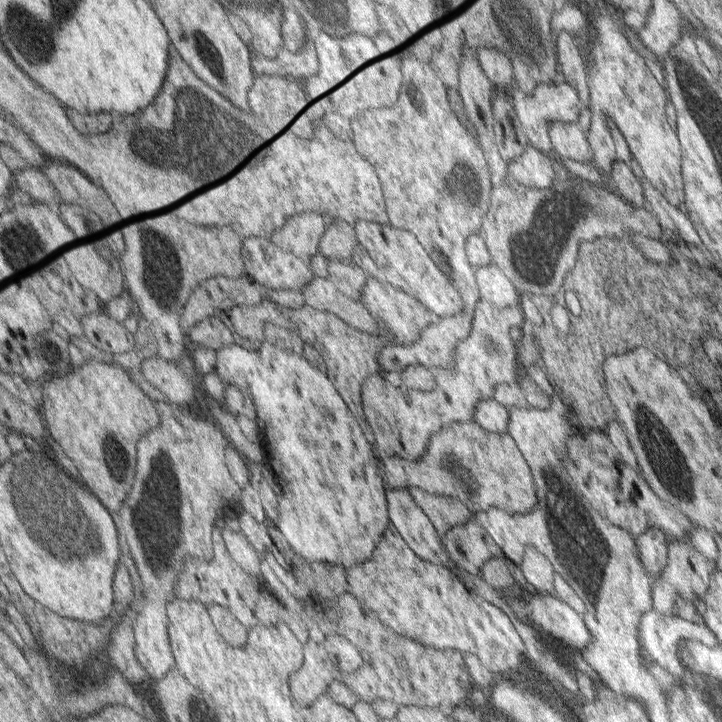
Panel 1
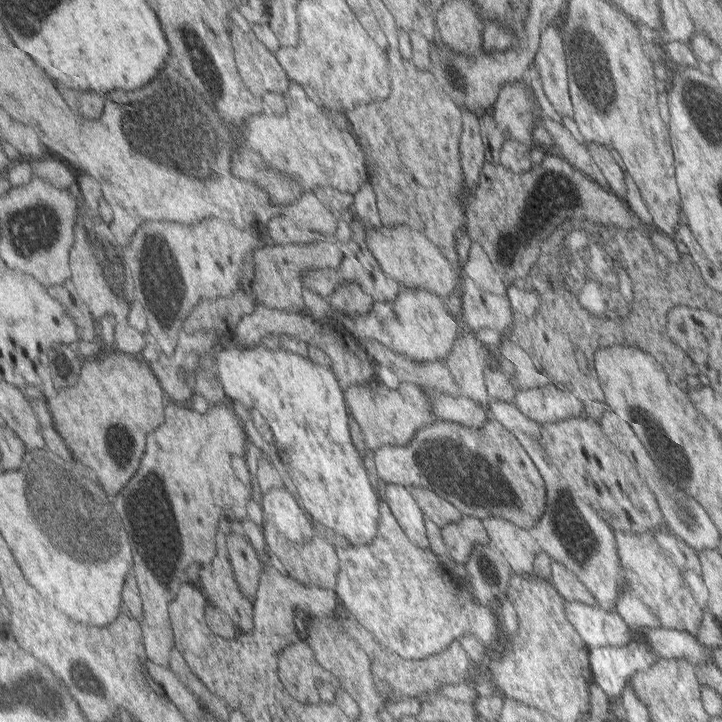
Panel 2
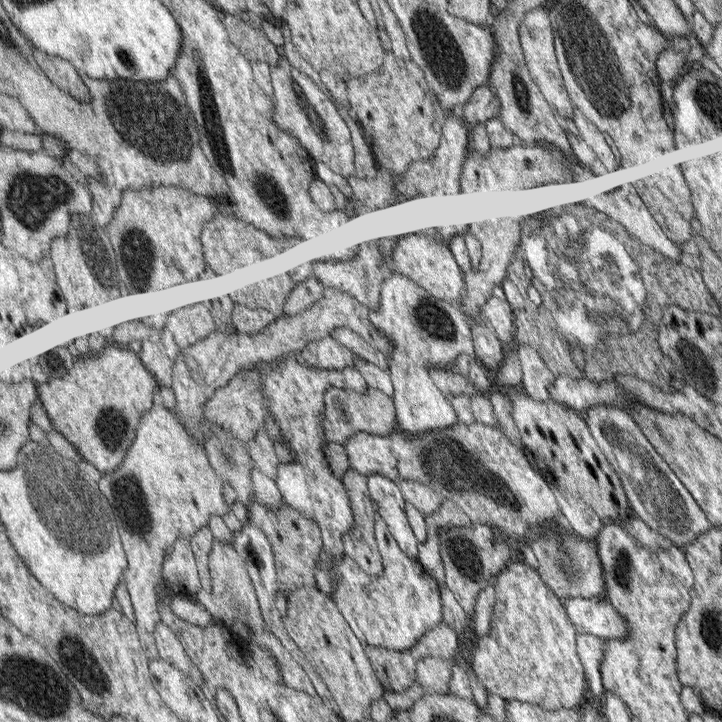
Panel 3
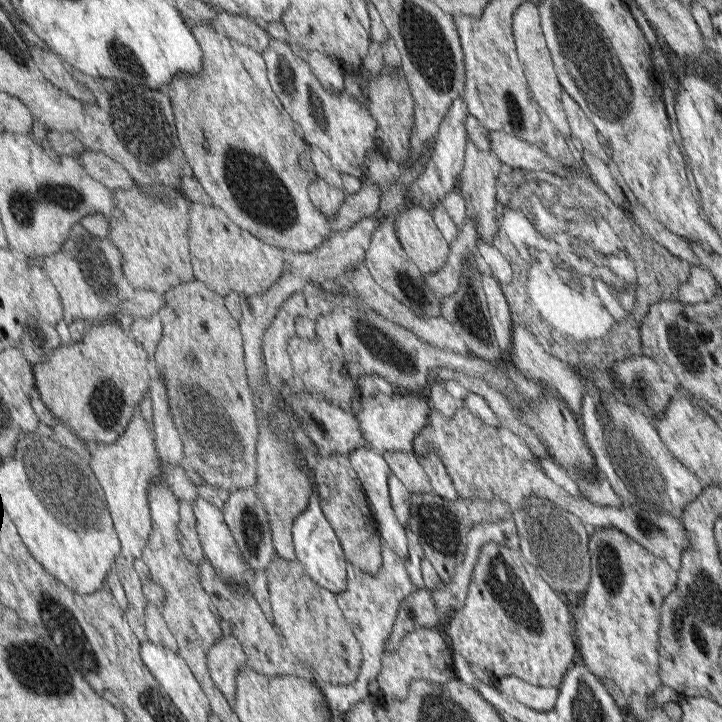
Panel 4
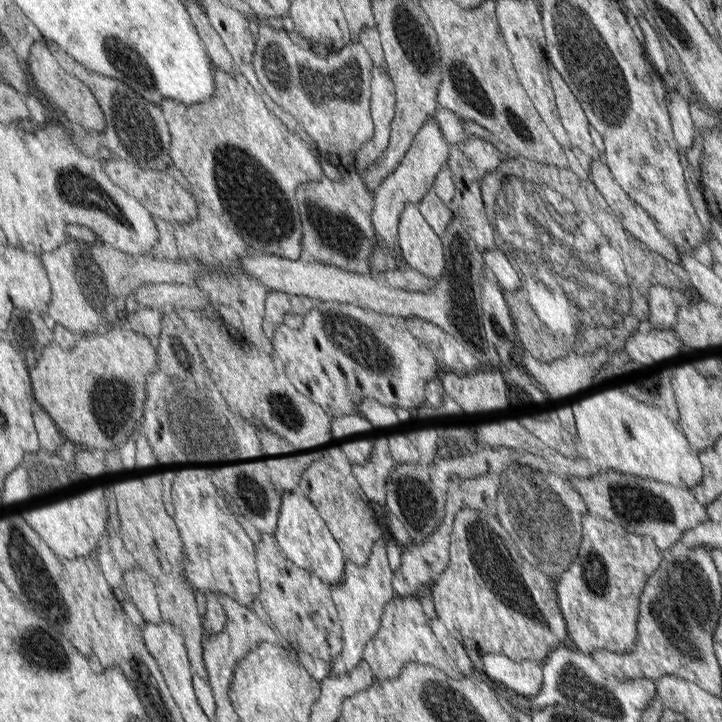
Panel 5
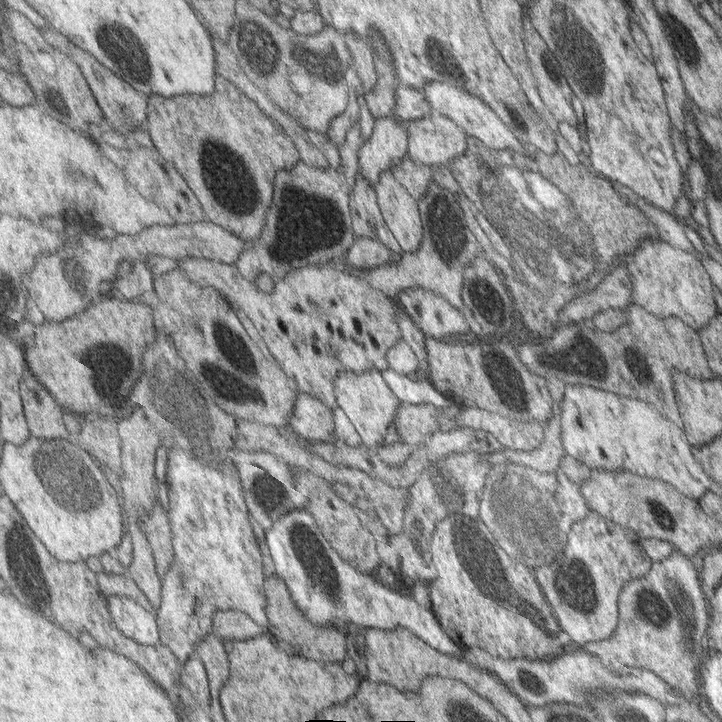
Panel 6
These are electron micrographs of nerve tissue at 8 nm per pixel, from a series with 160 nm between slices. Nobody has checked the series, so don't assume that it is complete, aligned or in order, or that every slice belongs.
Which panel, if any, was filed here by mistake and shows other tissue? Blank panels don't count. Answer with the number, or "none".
none

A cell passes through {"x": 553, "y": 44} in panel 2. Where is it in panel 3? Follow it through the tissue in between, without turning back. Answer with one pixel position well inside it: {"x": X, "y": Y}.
{"x": 536, "y": 31}

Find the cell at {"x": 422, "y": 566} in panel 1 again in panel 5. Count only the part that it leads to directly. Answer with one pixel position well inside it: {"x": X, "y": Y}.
{"x": 361, "y": 600}

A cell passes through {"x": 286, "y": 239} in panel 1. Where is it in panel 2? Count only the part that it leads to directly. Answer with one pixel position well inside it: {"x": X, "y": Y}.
{"x": 310, "y": 216}

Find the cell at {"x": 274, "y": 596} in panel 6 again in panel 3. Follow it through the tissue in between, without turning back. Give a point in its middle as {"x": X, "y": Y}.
{"x": 315, "y": 620}

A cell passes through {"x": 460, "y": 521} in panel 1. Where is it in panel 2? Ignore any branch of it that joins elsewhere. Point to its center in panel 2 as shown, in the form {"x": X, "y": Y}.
{"x": 442, "y": 512}

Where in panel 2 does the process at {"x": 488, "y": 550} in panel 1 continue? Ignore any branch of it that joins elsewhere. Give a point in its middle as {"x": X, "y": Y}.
{"x": 460, "y": 539}

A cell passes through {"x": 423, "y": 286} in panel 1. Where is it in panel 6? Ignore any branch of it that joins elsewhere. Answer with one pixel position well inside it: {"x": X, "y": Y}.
{"x": 402, "y": 212}

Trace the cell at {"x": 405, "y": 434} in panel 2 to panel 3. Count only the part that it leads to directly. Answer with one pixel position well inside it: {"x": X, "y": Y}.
{"x": 348, "y": 412}

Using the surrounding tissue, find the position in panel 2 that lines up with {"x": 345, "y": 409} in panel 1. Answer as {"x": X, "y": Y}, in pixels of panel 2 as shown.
{"x": 354, "y": 419}

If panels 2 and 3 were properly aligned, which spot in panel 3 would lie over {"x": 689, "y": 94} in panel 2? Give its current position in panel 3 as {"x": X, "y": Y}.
{"x": 693, "y": 91}

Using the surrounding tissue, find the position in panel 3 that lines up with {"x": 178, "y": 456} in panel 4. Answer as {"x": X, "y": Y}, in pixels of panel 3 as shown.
{"x": 180, "y": 463}

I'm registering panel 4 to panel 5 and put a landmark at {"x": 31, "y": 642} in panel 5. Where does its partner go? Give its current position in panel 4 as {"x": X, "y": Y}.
{"x": 34, "y": 654}

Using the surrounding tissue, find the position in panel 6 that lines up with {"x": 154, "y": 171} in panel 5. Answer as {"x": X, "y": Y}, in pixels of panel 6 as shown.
{"x": 145, "y": 160}

